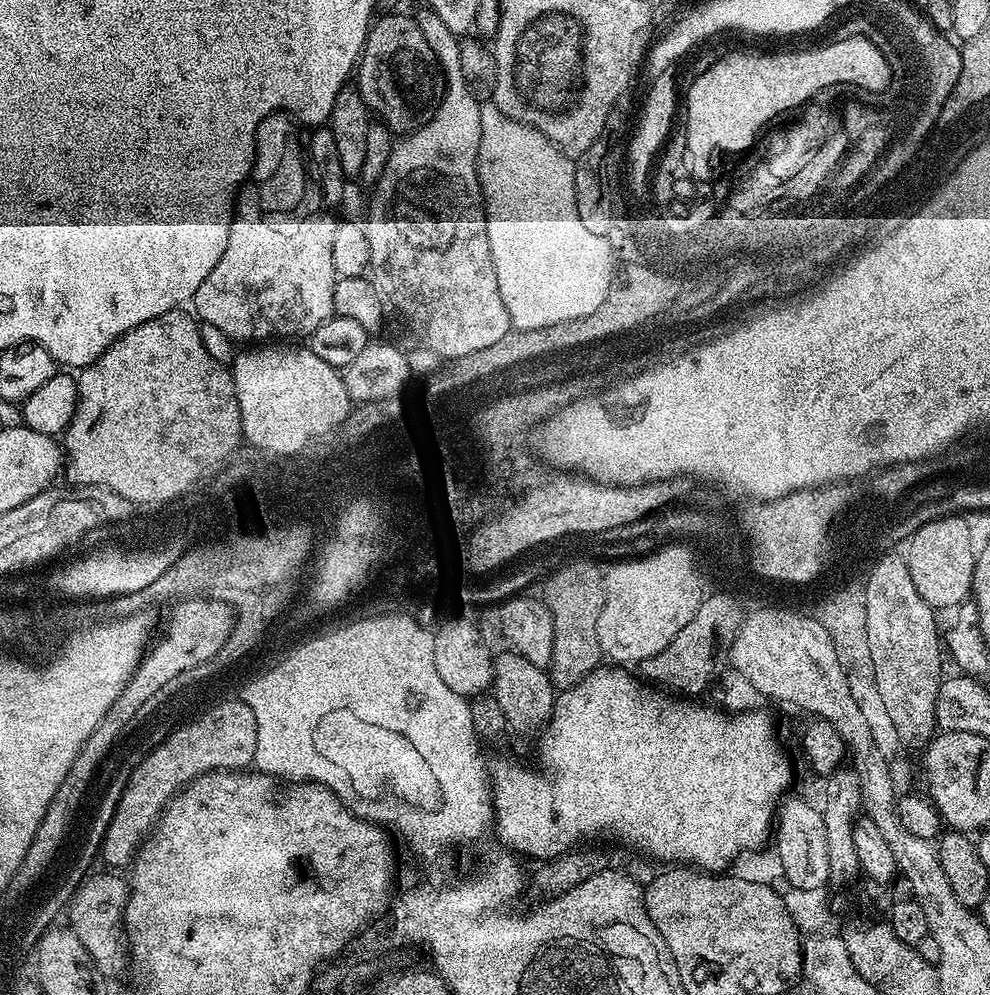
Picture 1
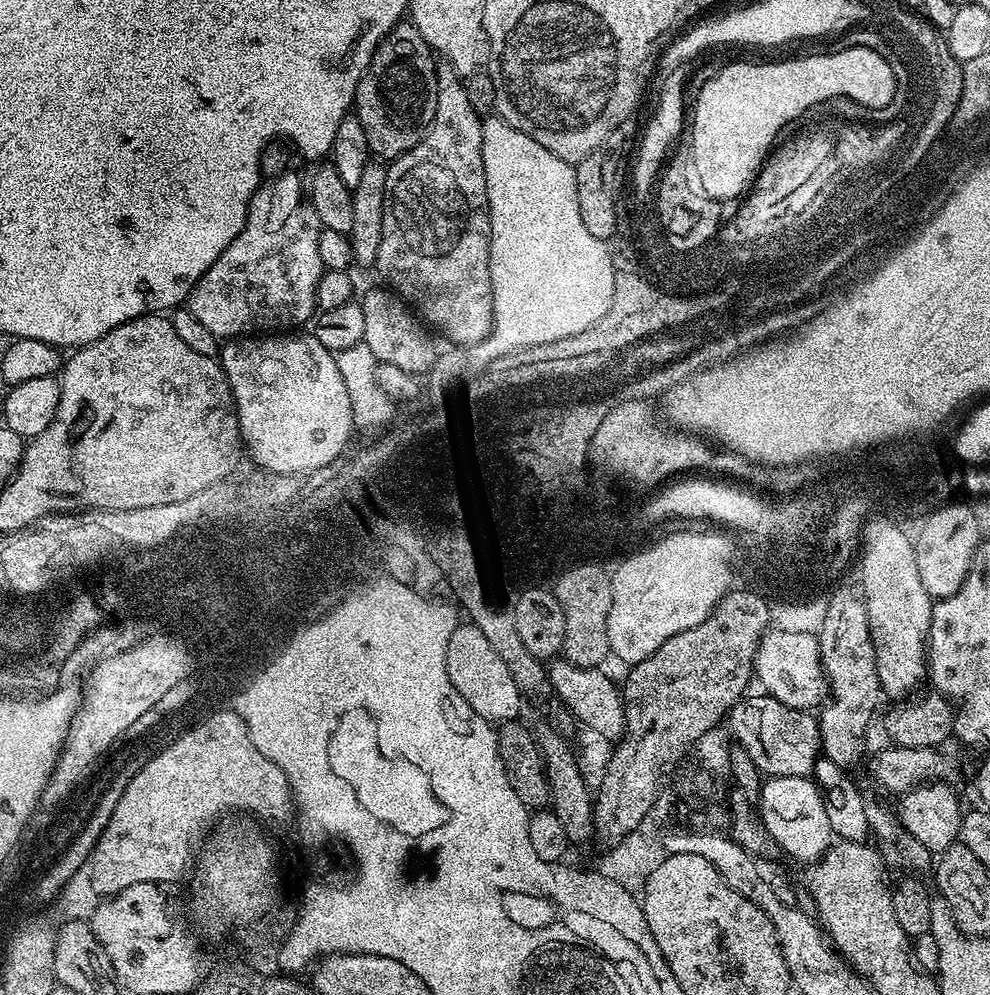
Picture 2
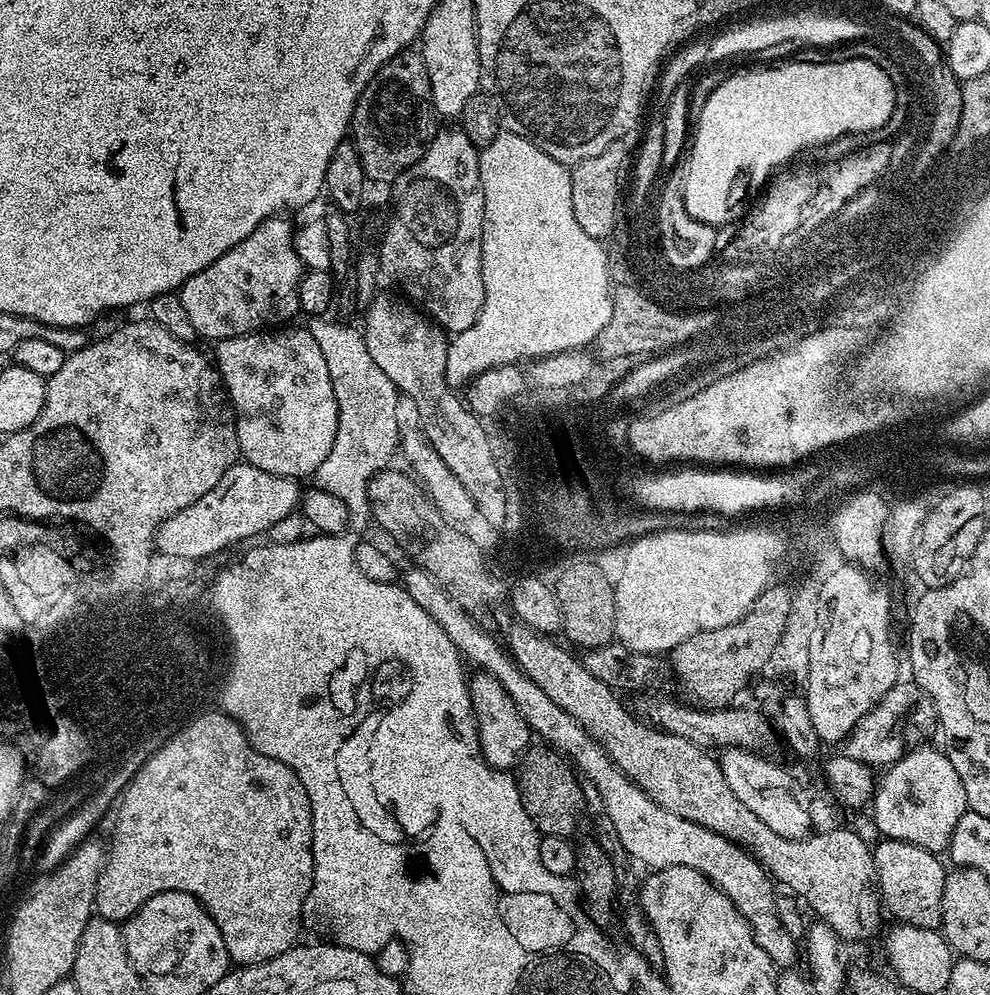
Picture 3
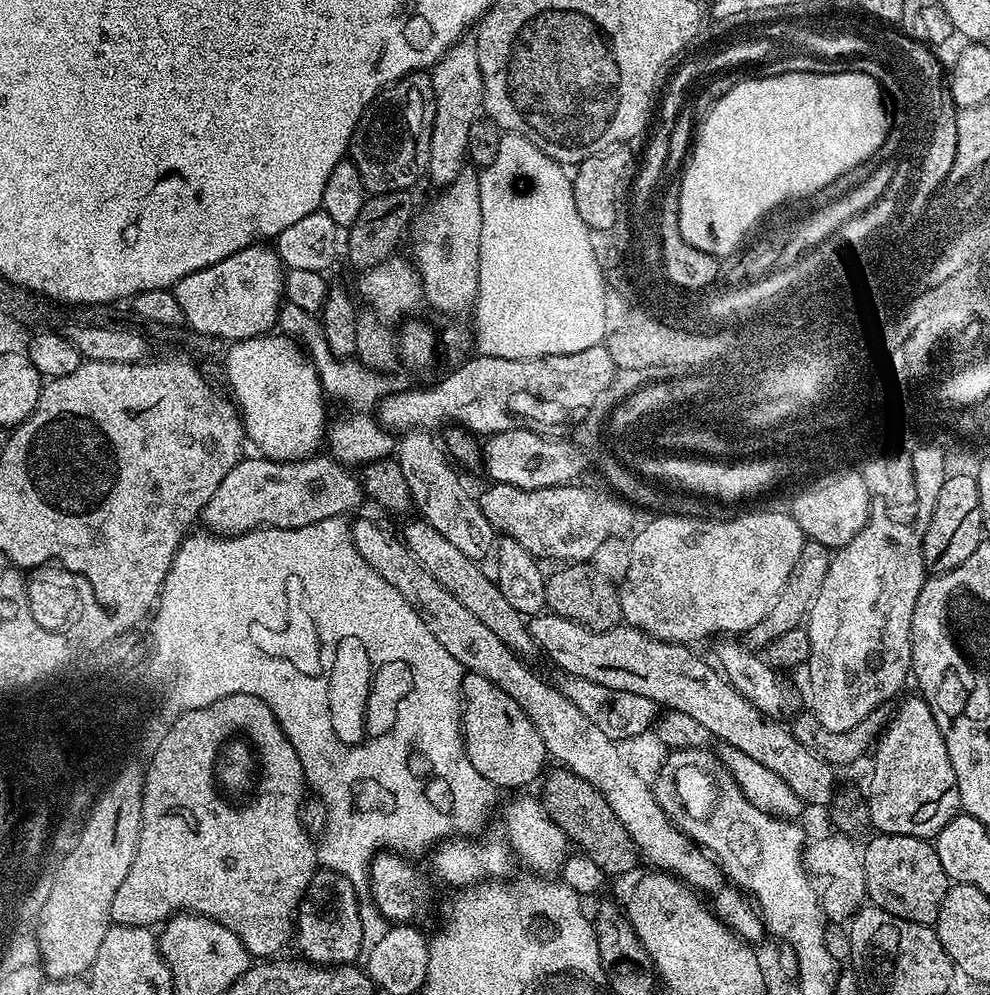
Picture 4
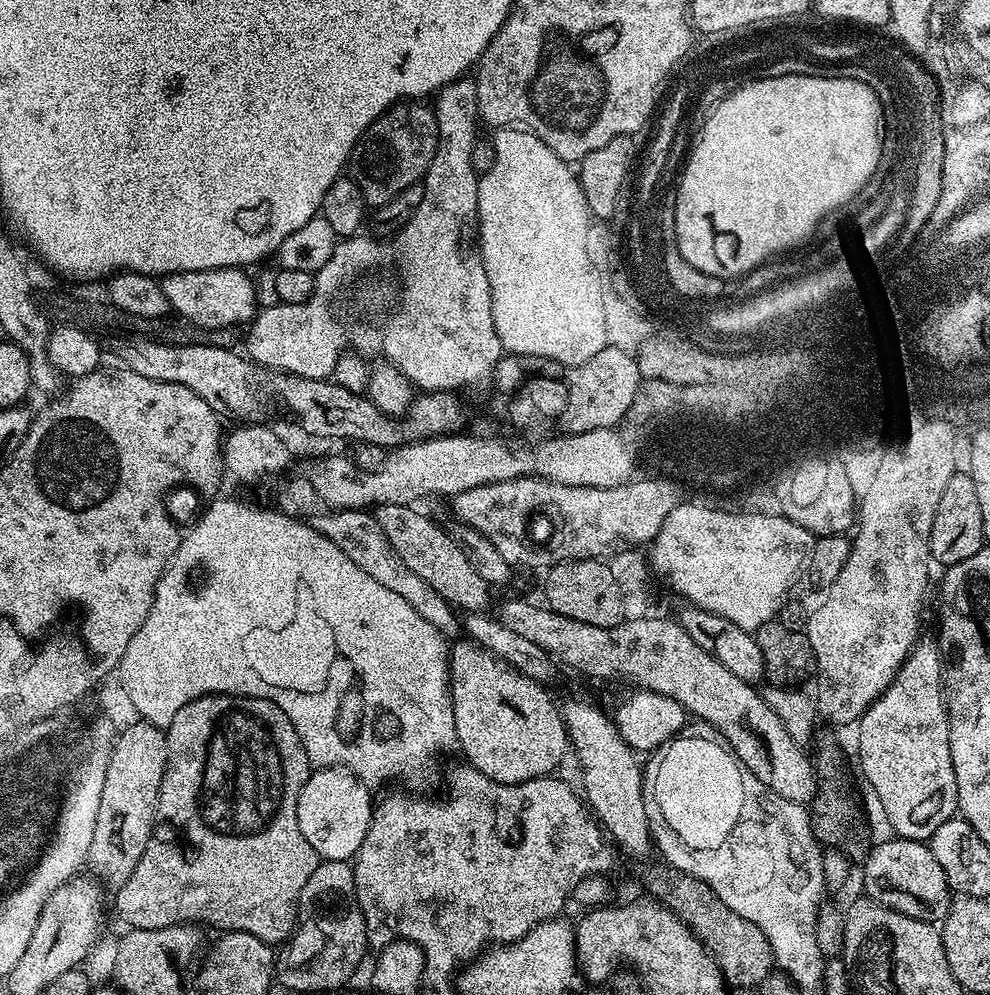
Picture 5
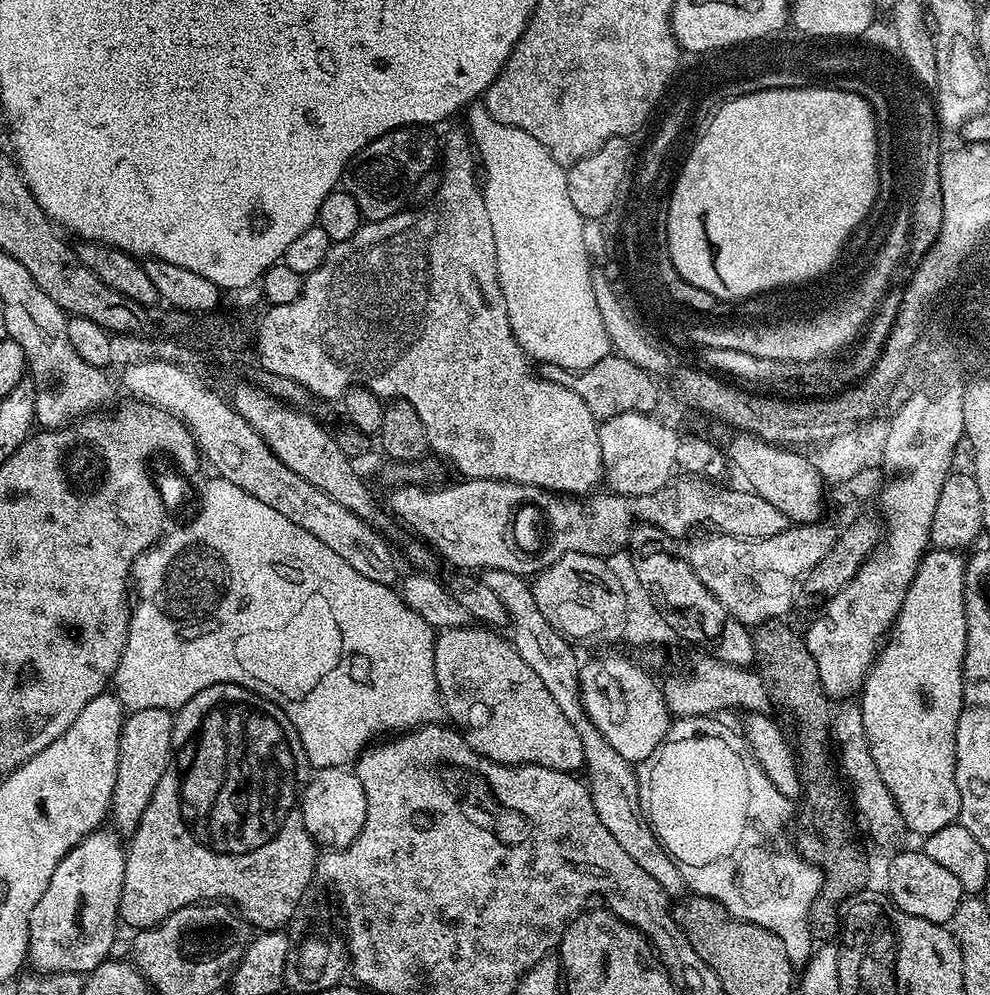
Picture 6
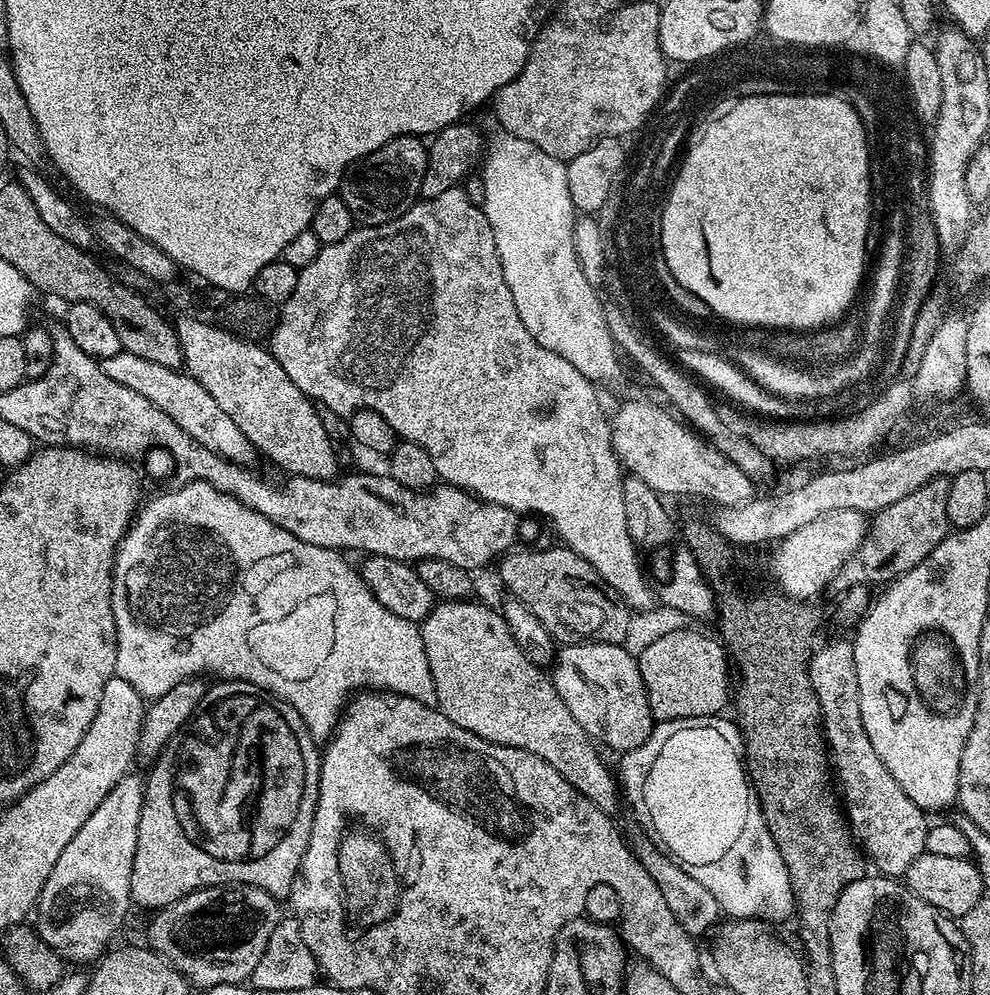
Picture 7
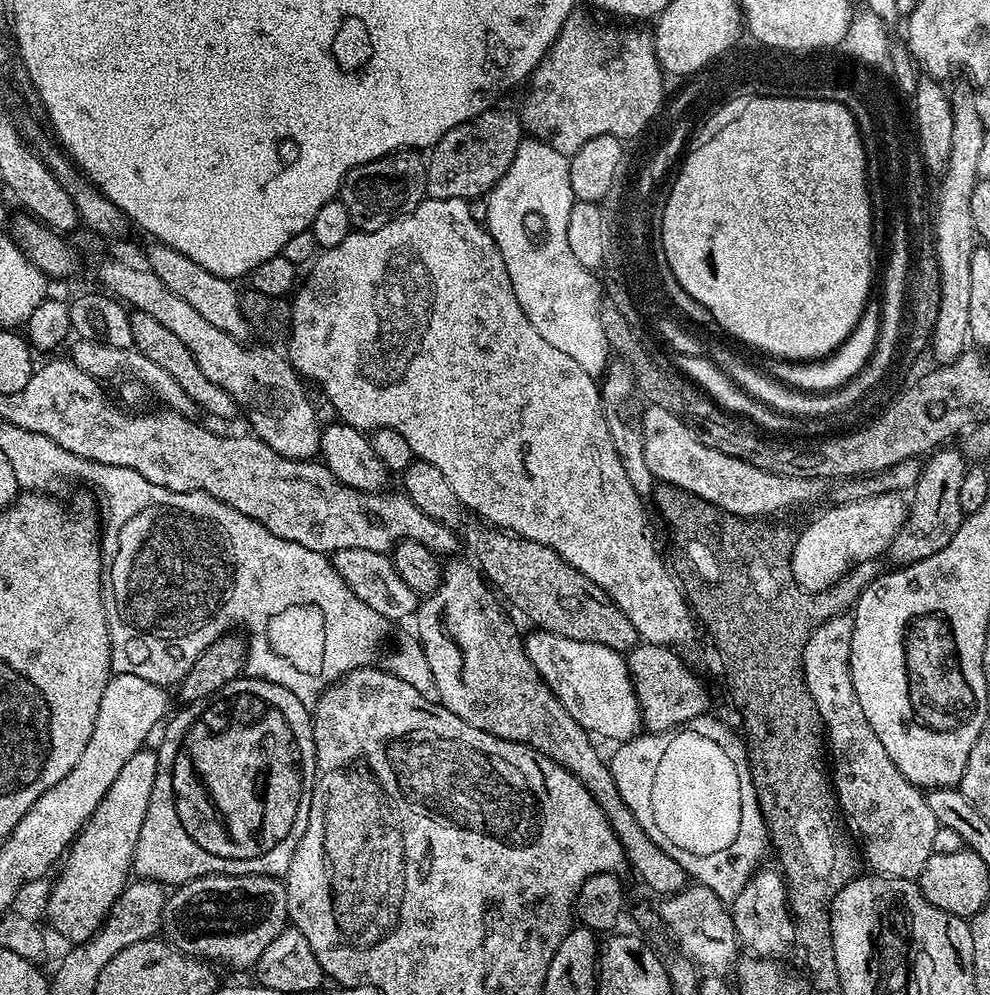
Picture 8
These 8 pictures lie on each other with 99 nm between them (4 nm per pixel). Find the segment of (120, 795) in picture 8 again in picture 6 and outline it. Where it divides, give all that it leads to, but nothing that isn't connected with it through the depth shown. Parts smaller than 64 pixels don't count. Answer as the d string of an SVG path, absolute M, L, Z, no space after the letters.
M97 830L78 842L58 862L46 894L30 916L27 959L40 974L79 972L87 974L113 955L116 924L120 919L120 895L124 885L125 849L115 831Z

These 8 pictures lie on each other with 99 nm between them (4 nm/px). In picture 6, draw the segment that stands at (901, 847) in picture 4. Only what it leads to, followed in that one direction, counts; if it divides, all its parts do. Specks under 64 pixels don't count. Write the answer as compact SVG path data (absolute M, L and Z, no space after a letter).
M922 850L916 852L900 852L888 864L887 895L906 914L914 914L914 918L926 918L926 922L947 925L958 910L958 906L966 899L963 886L945 870L938 866L934 858L930 858Z

